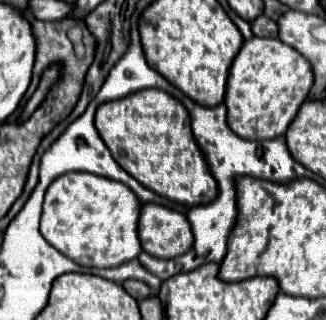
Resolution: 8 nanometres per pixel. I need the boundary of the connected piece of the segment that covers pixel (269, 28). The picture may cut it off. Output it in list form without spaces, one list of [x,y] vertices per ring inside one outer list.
[[[257,17],[253,23],[251,23],[251,29],[255,33],[255,37],[277,37],[279,35],[279,25],[269,19],[269,17]]]

